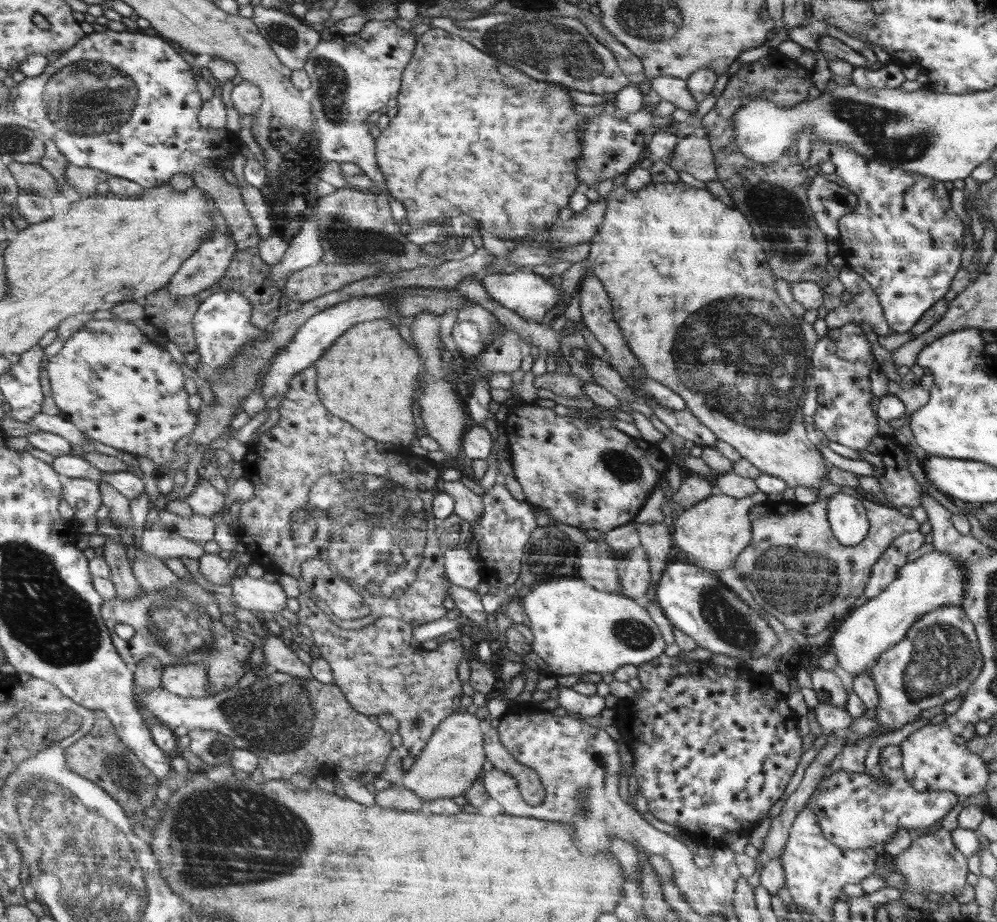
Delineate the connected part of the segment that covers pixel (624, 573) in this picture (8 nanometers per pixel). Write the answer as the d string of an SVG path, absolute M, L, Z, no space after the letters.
M637 546L619 561L617 569L621 581L621 594L628 598L646 595L650 582L650 564L645 547Z

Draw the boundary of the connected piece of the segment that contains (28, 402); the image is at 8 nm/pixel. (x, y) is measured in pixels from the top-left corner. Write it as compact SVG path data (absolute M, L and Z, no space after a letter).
M36 345L25 352L20 362L9 373L1 376L1 389L11 405L12 417L28 424L42 413L44 390L40 372L46 356L42 345Z

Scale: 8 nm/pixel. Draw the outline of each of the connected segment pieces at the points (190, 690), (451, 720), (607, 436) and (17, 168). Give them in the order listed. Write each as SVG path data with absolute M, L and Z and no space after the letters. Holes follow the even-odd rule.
M193 661L180 666L168 666L163 676L164 688L183 697L210 697L208 681L210 676L206 664L194 664Z
M466 709L450 717L438 725L436 732L429 739L422 754L416 758L409 771L403 774L401 784L411 790L423 800L451 798L464 794L478 778L484 758L482 750L484 732L480 730L480 720L474 716L474 711L468 713Z
M528 404L511 407L502 426L508 438L513 471L522 485L525 502L546 510L555 520L573 527L594 528L606 533L635 520L644 500L669 465L669 458L660 451L657 443L624 434L612 426L609 419L590 422L559 416L552 409ZM570 494L578 494L581 499L571 499Z
M14 161L9 165L24 192L32 192L50 199L60 196L60 182L39 163Z

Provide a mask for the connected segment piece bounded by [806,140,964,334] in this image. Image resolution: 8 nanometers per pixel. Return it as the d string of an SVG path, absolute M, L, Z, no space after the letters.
M822 140L811 145L812 152L806 166L858 198L856 208L838 221L837 242L846 267L858 273L874 289L893 334L910 331L934 304L944 298L960 268L964 224L960 224L958 214L950 208L950 196L944 188L944 181L866 159L844 145L824 144Z

